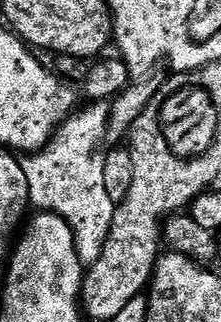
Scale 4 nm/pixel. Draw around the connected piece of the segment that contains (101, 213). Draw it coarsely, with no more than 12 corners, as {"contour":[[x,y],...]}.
{"contour":[[107,105],[23,159],[28,200],[70,224],[85,267],[112,231]]}

